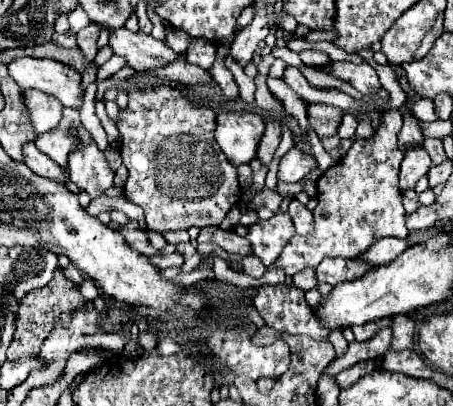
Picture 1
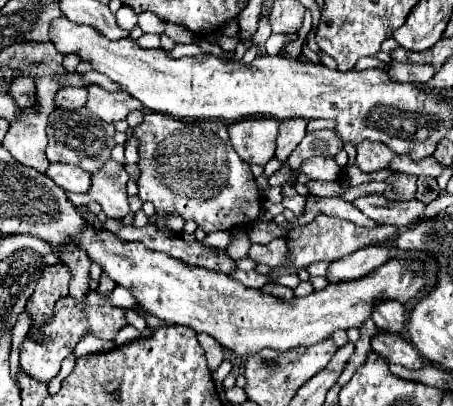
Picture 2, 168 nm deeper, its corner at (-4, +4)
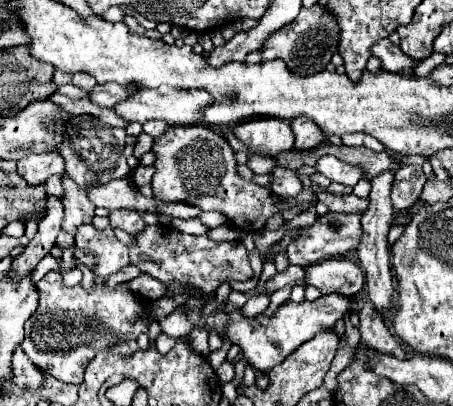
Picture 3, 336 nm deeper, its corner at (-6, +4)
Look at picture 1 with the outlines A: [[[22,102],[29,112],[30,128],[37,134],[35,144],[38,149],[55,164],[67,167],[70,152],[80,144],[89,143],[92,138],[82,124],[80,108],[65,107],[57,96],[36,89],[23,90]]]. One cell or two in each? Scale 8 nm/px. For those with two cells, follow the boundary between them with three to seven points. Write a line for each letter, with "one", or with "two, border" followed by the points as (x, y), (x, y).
A: two, border (64, 106), (58, 122), (52, 128), (37, 135)

